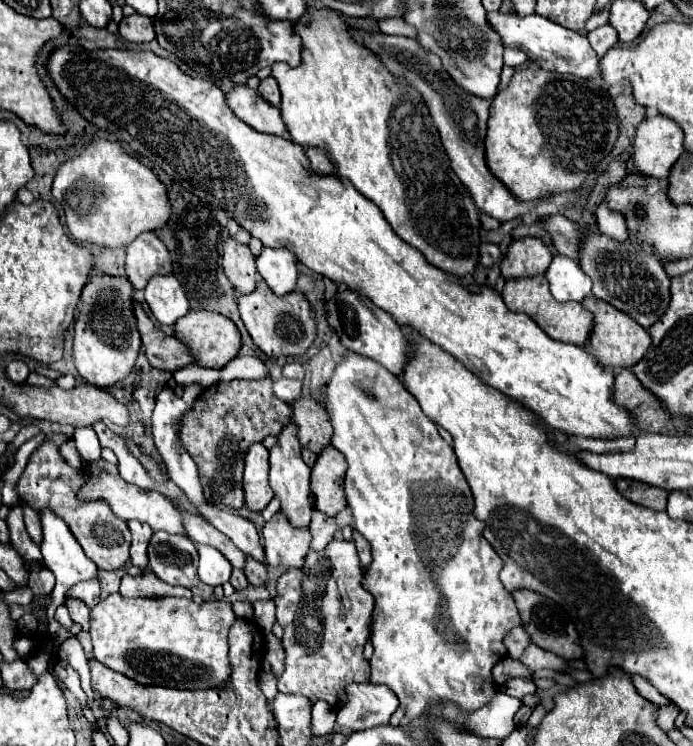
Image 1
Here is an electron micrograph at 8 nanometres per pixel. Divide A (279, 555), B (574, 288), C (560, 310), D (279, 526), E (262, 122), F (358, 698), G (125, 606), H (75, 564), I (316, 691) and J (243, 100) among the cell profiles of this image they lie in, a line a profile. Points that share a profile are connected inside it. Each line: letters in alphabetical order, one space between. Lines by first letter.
A D
B
C
E J
F
G
H
I

